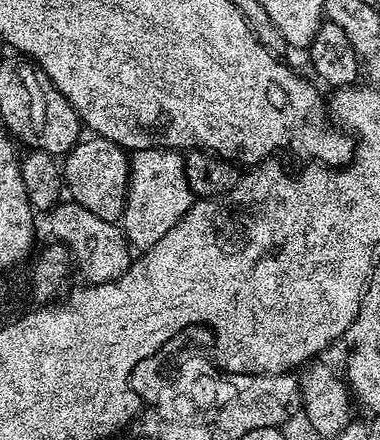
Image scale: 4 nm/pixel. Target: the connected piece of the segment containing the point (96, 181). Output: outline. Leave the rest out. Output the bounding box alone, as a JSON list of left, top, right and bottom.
[62,135,131,222]

